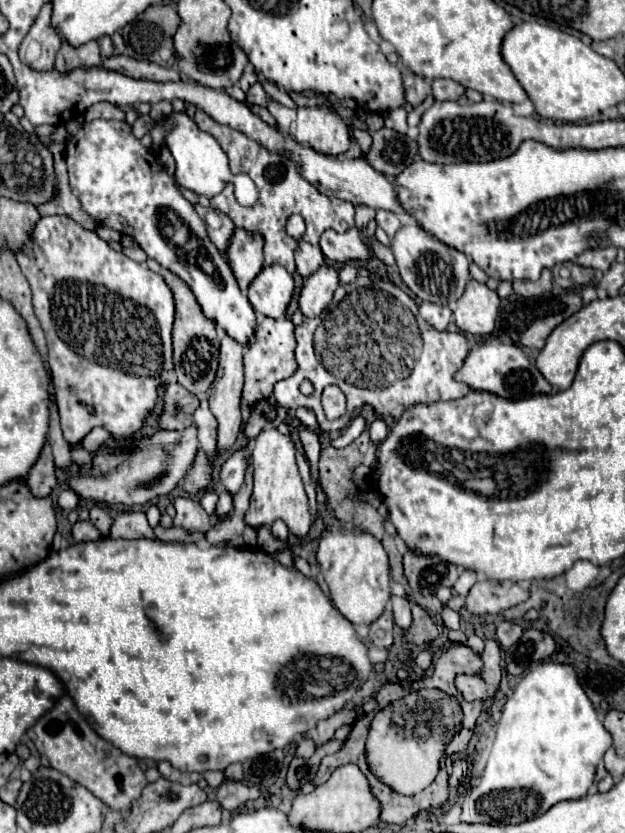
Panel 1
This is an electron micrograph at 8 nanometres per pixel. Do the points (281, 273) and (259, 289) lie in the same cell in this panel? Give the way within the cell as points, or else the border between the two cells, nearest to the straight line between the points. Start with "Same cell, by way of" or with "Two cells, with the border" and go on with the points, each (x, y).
Same cell, by way of (266, 278)

